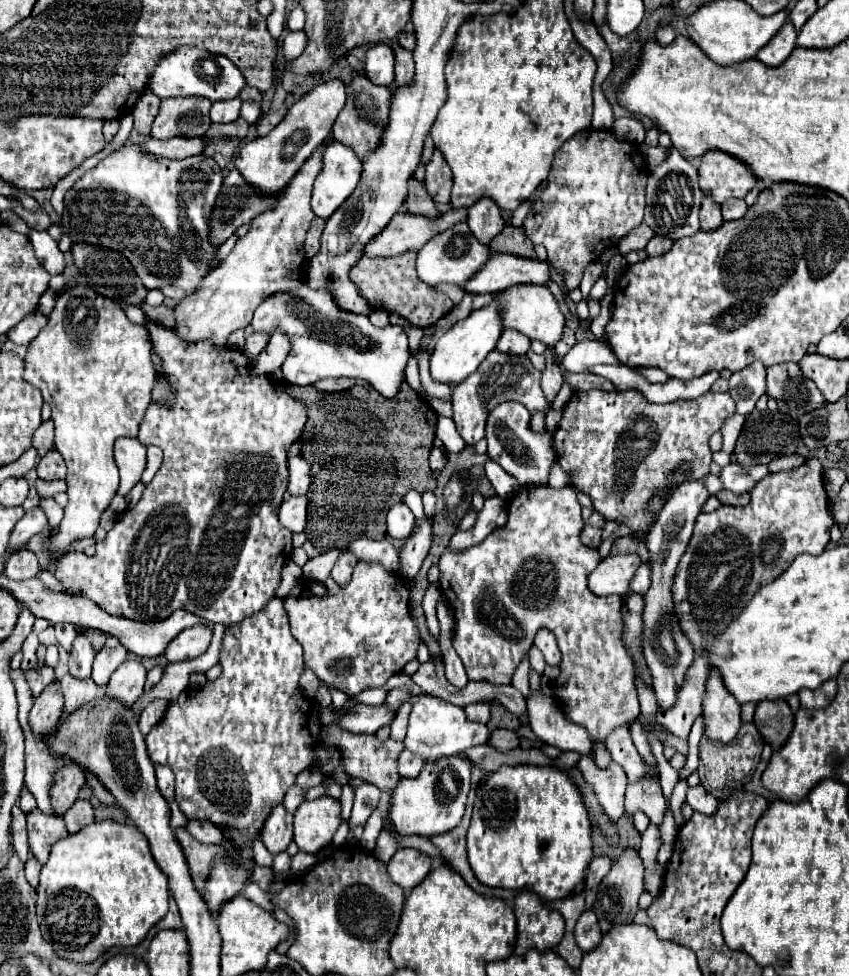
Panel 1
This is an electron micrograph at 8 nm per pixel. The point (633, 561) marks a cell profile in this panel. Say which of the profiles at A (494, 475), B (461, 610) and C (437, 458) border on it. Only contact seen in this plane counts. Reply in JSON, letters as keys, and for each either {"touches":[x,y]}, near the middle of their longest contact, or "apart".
{"A":"apart","B":{"touches":[595,593]},"C":"apart"}

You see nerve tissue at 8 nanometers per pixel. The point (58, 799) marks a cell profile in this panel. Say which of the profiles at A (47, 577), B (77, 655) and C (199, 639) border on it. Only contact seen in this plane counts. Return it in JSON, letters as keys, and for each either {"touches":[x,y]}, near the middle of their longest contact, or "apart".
{"A":"apart","B":"apart","C":"apart"}

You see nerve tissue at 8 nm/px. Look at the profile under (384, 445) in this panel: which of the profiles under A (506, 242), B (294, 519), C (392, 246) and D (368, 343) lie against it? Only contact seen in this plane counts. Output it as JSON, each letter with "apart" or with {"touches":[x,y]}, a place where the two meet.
{"A":"apart","B":{"touches":[306,512]},"C":"apart","D":{"touches":[381,393]}}

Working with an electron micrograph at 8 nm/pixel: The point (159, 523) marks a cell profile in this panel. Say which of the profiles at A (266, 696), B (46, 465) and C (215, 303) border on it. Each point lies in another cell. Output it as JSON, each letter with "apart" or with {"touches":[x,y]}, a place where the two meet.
{"A":{"touches":[253,614]},"B":"apart","C":{"touches":[195,342]}}

